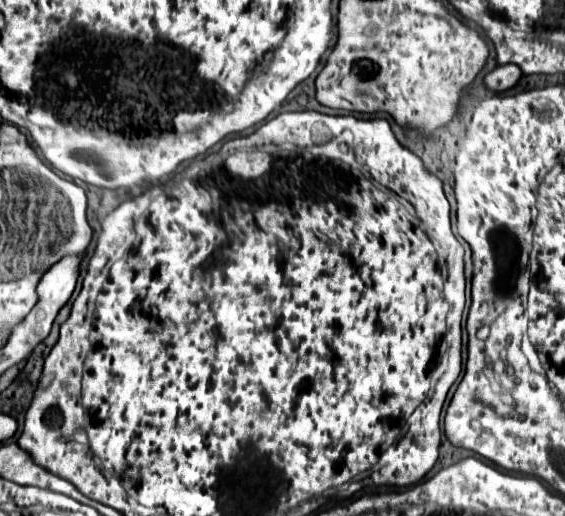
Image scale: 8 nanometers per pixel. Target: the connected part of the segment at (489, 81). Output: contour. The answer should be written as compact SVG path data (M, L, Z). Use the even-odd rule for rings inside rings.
M506 64L506 66L498 66L494 72L490 72L484 82L490 90L494 92L504 92L504 90L510 90L518 84L522 76L522 70L516 66L516 64Z

